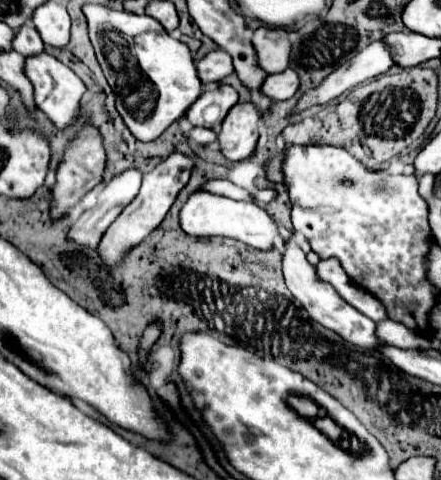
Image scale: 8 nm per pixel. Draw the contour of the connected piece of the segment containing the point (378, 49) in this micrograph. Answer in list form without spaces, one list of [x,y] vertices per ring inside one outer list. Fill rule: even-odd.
[[[384,40],[372,42],[368,48],[364,48],[360,54],[356,54],[348,64],[334,70],[318,88],[308,90],[302,100],[296,106],[296,112],[302,112],[316,104],[328,104],[346,90],[350,90],[356,84],[362,84],[374,76],[380,76],[388,72],[396,62],[392,60],[392,54]]]

